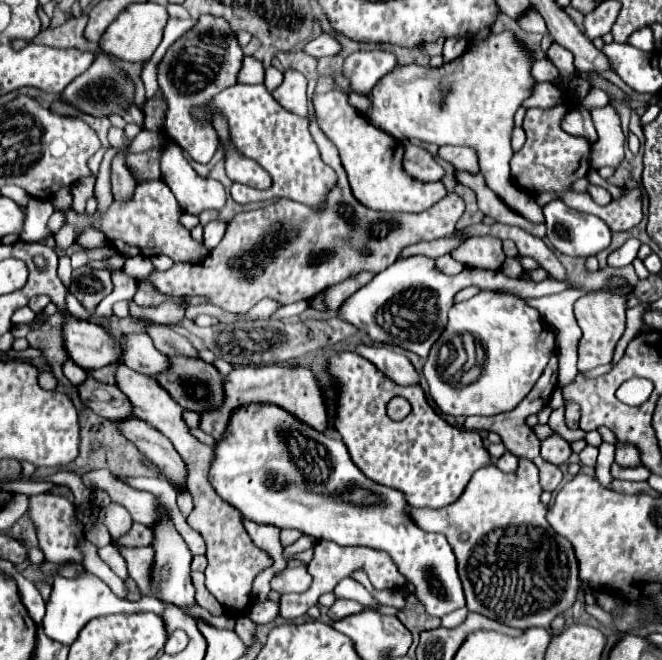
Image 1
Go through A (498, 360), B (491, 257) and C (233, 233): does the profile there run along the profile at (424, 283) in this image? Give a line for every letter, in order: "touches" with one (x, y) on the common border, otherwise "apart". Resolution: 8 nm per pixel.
A: touches (506, 292)
B: touches (482, 269)
C: touches (387, 266)

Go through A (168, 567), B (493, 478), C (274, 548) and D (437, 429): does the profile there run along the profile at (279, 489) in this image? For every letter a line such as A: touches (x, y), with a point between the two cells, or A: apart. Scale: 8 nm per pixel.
A: apart
B: touches (449, 545)
C: touches (261, 523)
D: touches (369, 477)

